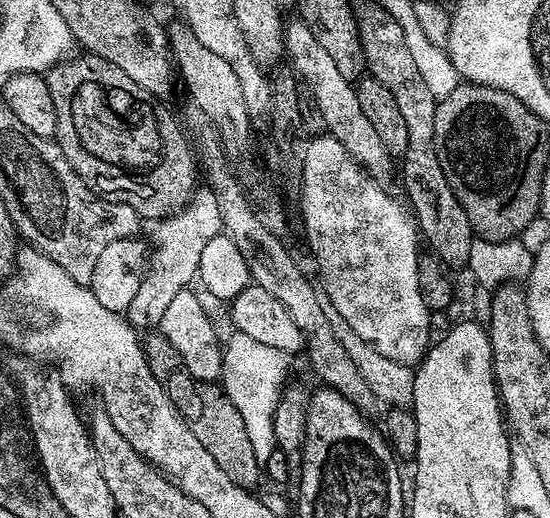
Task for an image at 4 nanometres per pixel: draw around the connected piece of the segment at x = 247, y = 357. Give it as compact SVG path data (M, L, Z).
M233 332L231 336L228 341L225 340L222 349L223 365L220 368L220 387L242 418L250 447L253 448L255 461L263 466L276 449L273 439L273 415L287 382L285 372L288 369L290 357L278 348L257 343L241 333Z

